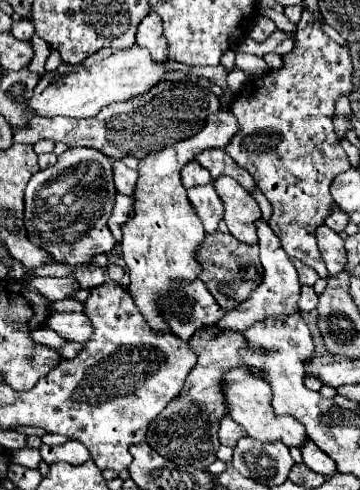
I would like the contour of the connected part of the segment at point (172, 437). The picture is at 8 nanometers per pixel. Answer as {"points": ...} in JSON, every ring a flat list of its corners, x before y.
{"points":[[202,327,190,337,188,343,196,351,198,363,186,377,184,387,176,395,176,399,172,399,166,405,166,411,162,411,162,415,158,415,158,419,154,419,154,423,150,425,146,443,162,457,176,463,178,467,192,465,196,469,208,469,208,465,216,461,216,451,220,447,218,439,220,419,228,415,228,405,224,397,226,373,234,367,250,371,250,375,254,377,262,377,262,373,258,373,258,369,250,369,242,361,240,349,246,349,248,345,244,333,236,331,236,337,222,337,218,331,214,331,214,327]]}

